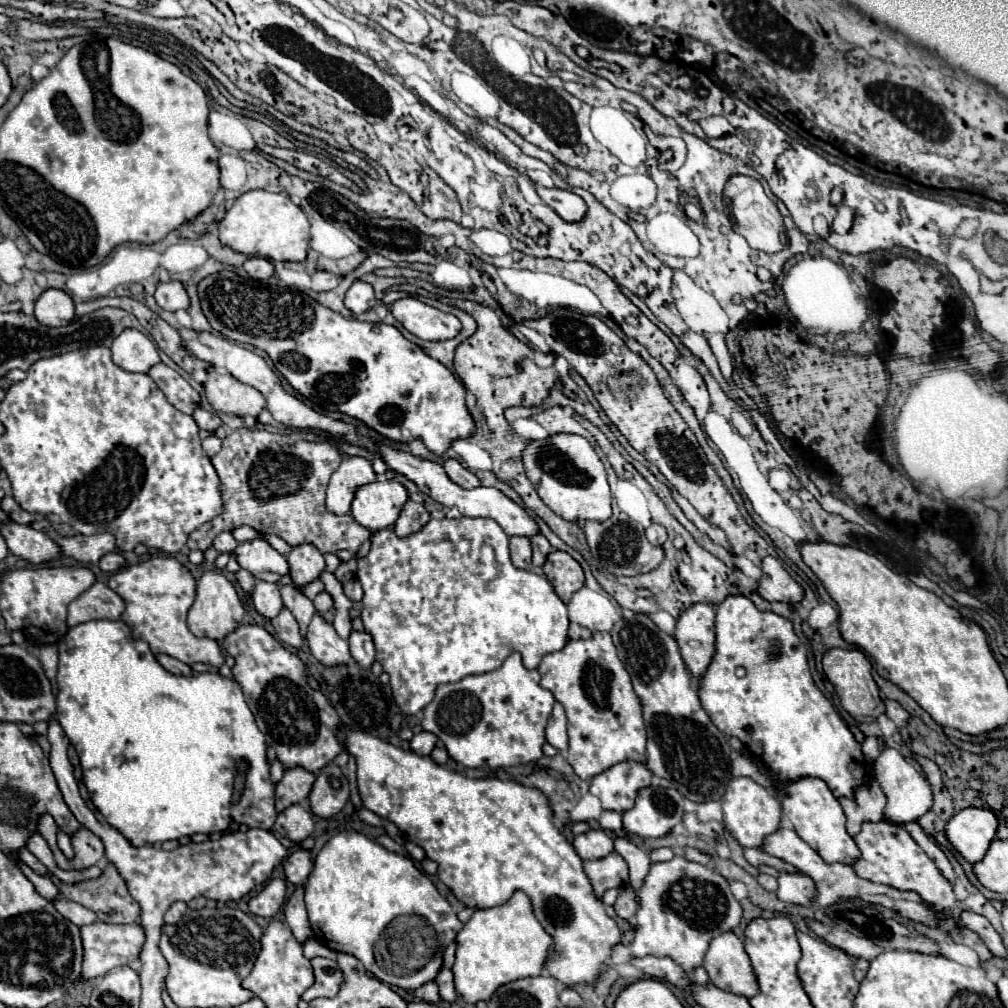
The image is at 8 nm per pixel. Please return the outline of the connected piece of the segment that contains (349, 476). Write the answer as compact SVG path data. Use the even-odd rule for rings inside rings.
M351 456L333 472L327 488L327 510L333 514L351 514L351 500L359 486L375 482L377 474L371 462L361 456Z

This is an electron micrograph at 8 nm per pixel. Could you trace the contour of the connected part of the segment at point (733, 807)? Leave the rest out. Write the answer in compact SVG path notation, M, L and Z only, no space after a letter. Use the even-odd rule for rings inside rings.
M733 778L721 798L725 828L735 836L741 846L757 848L763 838L773 834L781 824L781 804L775 796L771 796L761 784L751 778Z

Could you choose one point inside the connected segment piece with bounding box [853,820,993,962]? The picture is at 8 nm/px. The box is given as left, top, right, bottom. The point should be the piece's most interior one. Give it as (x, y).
(889, 855)

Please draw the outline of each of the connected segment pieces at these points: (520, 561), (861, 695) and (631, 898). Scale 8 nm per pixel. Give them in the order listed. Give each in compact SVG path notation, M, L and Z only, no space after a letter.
M513 536L509 540L509 550L511 550L513 566L523 568L523 570L531 570L531 542L527 538Z
M831 648L823 656L823 672L829 674L829 682L839 694L841 706L857 720L857 722L873 722L879 714L885 712L885 704L879 698L879 688L871 676L871 662L865 658L861 650L841 650Z
M623 886L619 890L619 896L617 896L617 902L613 904L615 912L625 918L625 920L631 920L637 912L637 904L635 904L635 888L633 886Z

